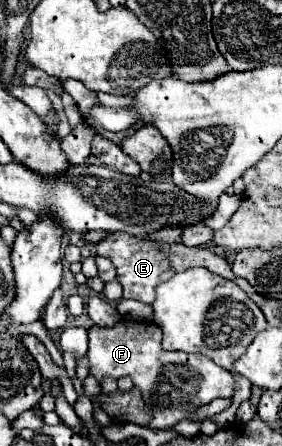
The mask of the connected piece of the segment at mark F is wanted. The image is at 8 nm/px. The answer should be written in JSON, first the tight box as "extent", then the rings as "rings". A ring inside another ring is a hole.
{"extent":[90,319,234,429],"rings":[[[122,319],[114,327],[94,325],[90,337],[90,375],[98,381],[104,377],[132,377],[134,385],[142,391],[144,401],[154,411],[150,429],[168,429],[180,419],[186,419],[196,407],[210,403],[216,397],[234,395],[234,377],[230,371],[216,365],[204,355],[186,355],[180,351],[162,349],[162,329],[152,321]]]}

